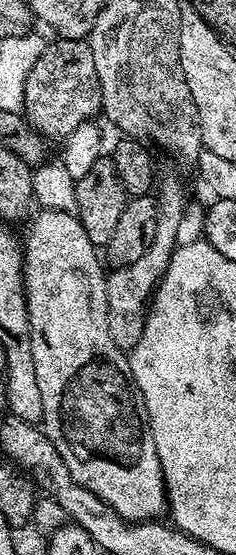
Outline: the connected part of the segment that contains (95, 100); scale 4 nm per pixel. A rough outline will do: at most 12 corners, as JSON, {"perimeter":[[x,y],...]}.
{"perimeter":[[90,42],[44,46],[22,114],[63,141],[102,112]]}

